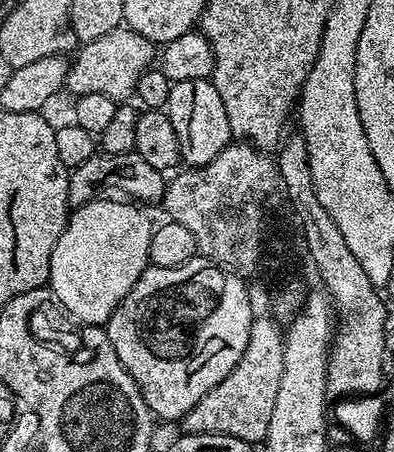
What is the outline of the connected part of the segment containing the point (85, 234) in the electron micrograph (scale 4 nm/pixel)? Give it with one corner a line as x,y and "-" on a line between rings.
104,198
78,205
68,215
65,230
61,238
57,238
57,246
53,246
49,288
54,299
65,306
65,310
69,310
71,317
80,325
106,325
113,310
117,310
125,294
133,290
137,278
141,278
141,274
149,267
149,242
153,223
151,224
151,216
147,211
146,207
123,198

